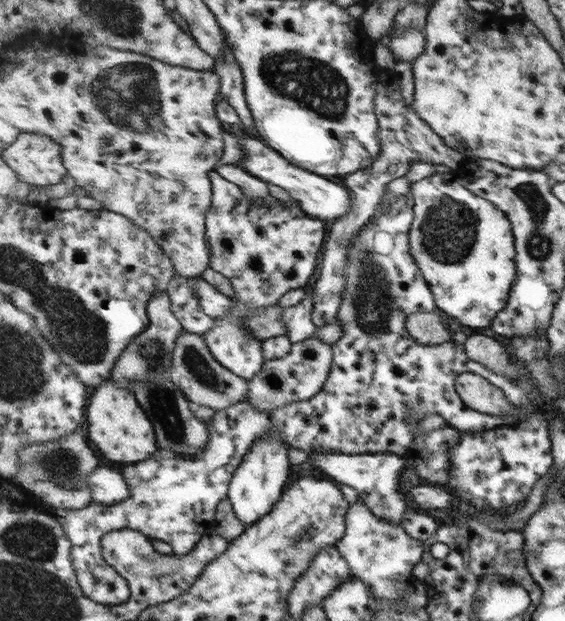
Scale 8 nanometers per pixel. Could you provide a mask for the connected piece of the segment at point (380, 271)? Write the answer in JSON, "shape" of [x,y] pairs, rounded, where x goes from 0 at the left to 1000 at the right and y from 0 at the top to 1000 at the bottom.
{"shape":[[[708,314],[703,324],[690,327],[687,333],[687,340],[676,343],[676,346],[664,346],[641,370],[639,375],[630,382],[625,395],[619,395],[618,399],[618,417],[614,417],[614,433],[616,433],[616,444],[614,444],[614,461],[619,464],[619,469],[614,469],[616,478],[612,480],[612,486],[604,490],[604,498],[598,501],[596,515],[604,515],[609,538],[600,549],[595,549],[589,557],[591,565],[591,580],[588,588],[586,601],[575,615],[575,620],[570,623],[570,628],[561,634],[556,636],[549,644],[543,646],[520,646],[512,652],[487,657],[476,663],[462,662],[462,660],[450,660],[450,655],[435,649],[435,643],[427,644],[425,647],[414,649],[398,659],[388,660],[382,663],[375,676],[366,680],[366,691],[372,697],[370,702],[370,713],[365,717],[365,725],[358,726],[356,729],[345,731],[345,736],[331,736],[331,731],[319,731],[310,729],[303,725],[278,725],[271,729],[271,736],[264,736],[264,742],[250,742],[250,746],[239,746],[239,749],[228,749],[221,758],[218,758],[216,765],[221,767],[221,775],[228,778],[232,784],[232,800],[228,804],[221,804],[221,807],[212,808],[205,813],[184,813],[173,808],[168,808],[158,816],[150,816],[150,820],[115,820],[115,818],[99,818],[97,826],[103,829],[101,839],[115,849],[115,858],[124,865],[126,871],[131,874],[129,884],[129,899],[131,899],[131,911],[133,919],[138,924],[140,942],[143,942],[143,948],[147,948],[147,955],[150,955],[150,961],[158,961],[158,965],[165,965],[168,971],[179,971],[179,974],[209,974],[214,971],[223,969],[230,963],[230,944],[225,936],[200,915],[193,910],[186,900],[186,895],[181,892],[181,870],[182,865],[188,863],[189,858],[205,855],[205,853],[218,853],[218,852],[235,852],[242,857],[257,860],[264,868],[273,870],[288,870],[299,874],[303,881],[306,881],[306,892],[312,894],[333,894],[343,887],[345,882],[350,881],[352,871],[359,870],[361,863],[366,863],[372,858],[381,858],[381,850],[384,852],[384,816],[388,816],[388,810],[395,807],[395,804],[404,802],[407,794],[407,775],[414,771],[414,763],[419,755],[423,755],[423,749],[430,746],[430,739],[437,736],[435,729],[442,726],[444,718],[455,709],[465,709],[467,704],[476,696],[494,696],[499,700],[499,707],[512,720],[535,723],[536,726],[545,726],[549,731],[559,725],[570,726],[598,726],[600,729],[609,729],[614,734],[628,734],[635,731],[703,731],[712,734],[713,731],[720,729],[720,726],[729,718],[729,710],[733,709],[733,694],[729,688],[722,681],[722,668],[726,668],[726,659],[729,659],[729,665],[733,665],[733,671],[736,671],[736,678],[743,678],[743,675],[752,675],[752,671],[759,671],[759,668],[779,668],[788,675],[788,681],[791,684],[802,686],[811,694],[827,694],[827,696],[848,696],[848,694],[862,694],[864,691],[876,691],[878,688],[890,686],[890,684],[904,684],[904,681],[912,681],[917,678],[913,671],[906,668],[869,668],[864,665],[851,665],[848,660],[834,659],[819,644],[818,639],[812,636],[811,628],[807,626],[807,614],[812,604],[821,601],[835,601],[835,602],[848,602],[855,609],[873,615],[878,622],[883,622],[887,628],[896,633],[896,638],[910,649],[910,654],[919,657],[929,659],[931,663],[938,663],[943,659],[942,643],[938,641],[938,633],[945,630],[945,623],[942,622],[943,610],[943,597],[940,597],[936,585],[924,581],[913,573],[908,575],[906,581],[917,591],[917,597],[922,597],[924,609],[920,612],[910,612],[908,609],[892,605],[890,602],[880,601],[874,594],[867,594],[865,589],[846,583],[844,580],[837,581],[825,567],[823,552],[816,556],[805,554],[805,549],[800,546],[793,551],[788,551],[781,556],[749,556],[742,552],[735,544],[729,543],[726,538],[726,531],[719,525],[722,510],[729,504],[738,502],[765,502],[766,498],[773,498],[775,491],[772,490],[772,481],[768,480],[768,472],[765,470],[761,456],[754,451],[754,446],[749,443],[747,433],[738,420],[735,420],[733,407],[727,404],[727,393],[726,393],[726,372],[729,362],[733,361],[733,349],[735,349],[735,330],[733,320],[724,320],[724,317],[717,317],[715,314]]]}

